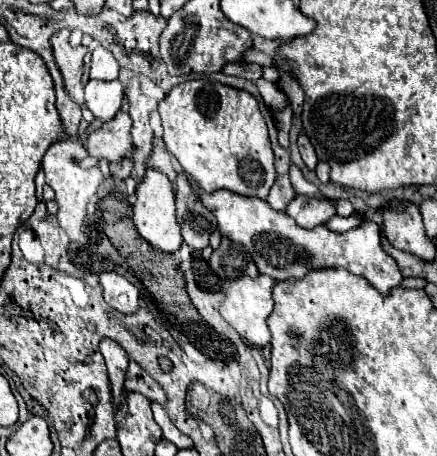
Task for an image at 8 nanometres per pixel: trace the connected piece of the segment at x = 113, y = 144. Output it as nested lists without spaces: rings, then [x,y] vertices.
[[[118,111],[116,117],[104,123],[98,131],[94,131],[88,141],[86,149],[92,157],[104,157],[108,162],[118,162],[131,159],[134,145],[132,145],[132,119],[126,111]]]

